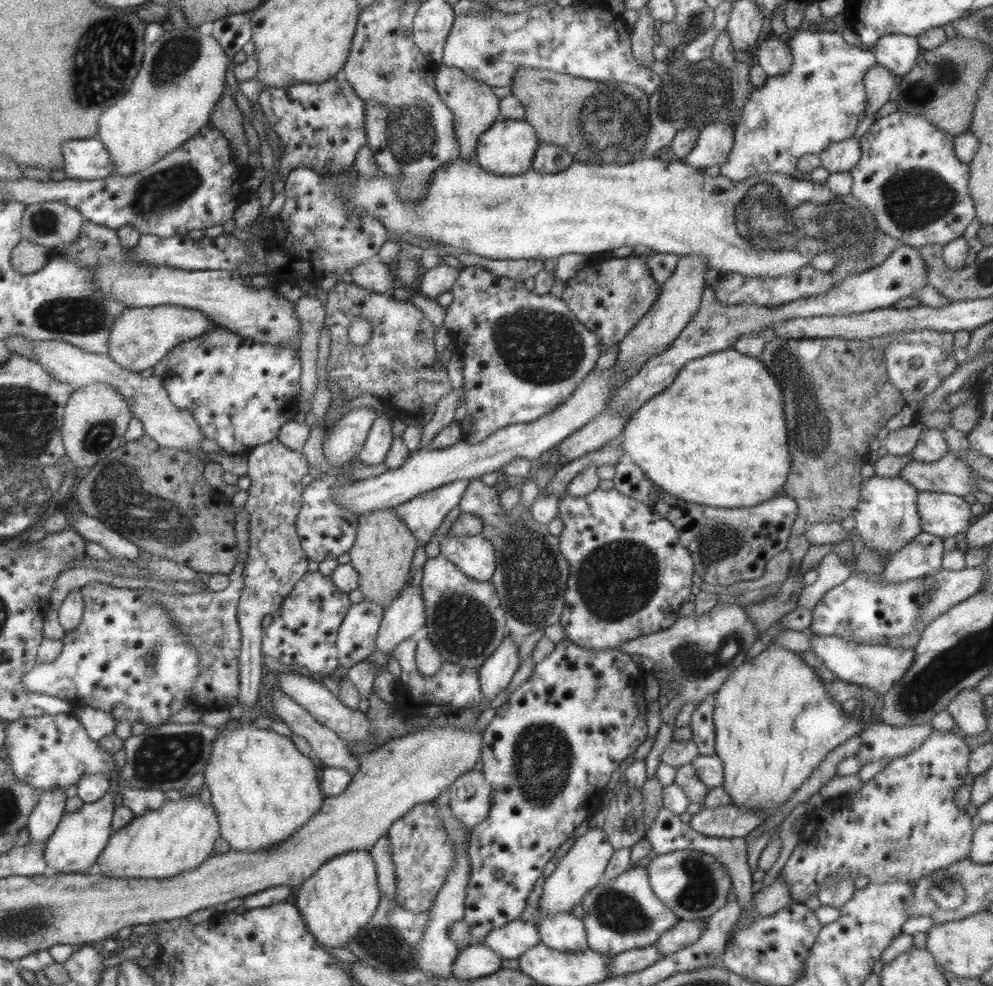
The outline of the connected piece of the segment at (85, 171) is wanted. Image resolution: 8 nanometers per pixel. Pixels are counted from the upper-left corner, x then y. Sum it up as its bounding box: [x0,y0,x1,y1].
[61,138,112,180]

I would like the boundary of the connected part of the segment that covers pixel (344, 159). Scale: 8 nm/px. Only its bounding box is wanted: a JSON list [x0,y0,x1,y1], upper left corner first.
[258,73,367,176]

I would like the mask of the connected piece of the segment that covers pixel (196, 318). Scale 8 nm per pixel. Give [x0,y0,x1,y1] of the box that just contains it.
[106,305,215,373]

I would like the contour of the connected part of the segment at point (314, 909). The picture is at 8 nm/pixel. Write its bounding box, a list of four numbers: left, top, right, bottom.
[295,850,381,951]

